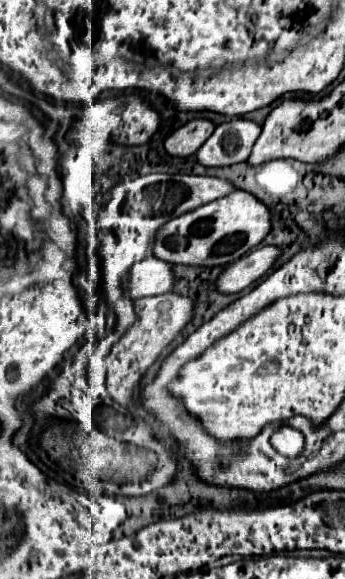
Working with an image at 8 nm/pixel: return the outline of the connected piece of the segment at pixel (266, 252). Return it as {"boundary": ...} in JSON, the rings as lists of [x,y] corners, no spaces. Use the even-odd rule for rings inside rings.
{"boundary":[[[265,246],[249,252],[247,256],[229,264],[225,272],[221,272],[221,276],[217,278],[217,290],[221,294],[237,294],[245,290],[273,266],[279,254],[281,250],[277,246]]]}

